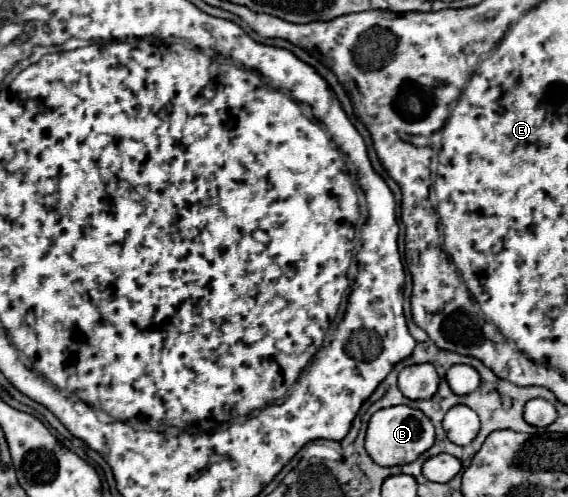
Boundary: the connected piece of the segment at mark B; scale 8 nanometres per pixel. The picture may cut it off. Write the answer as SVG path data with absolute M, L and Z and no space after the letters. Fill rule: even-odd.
M406 405L380 409L378 413L372 415L372 419L368 423L366 451L372 457L372 461L382 467L396 467L396 465L414 463L432 445L434 445L434 425L418 409L412 409Z

